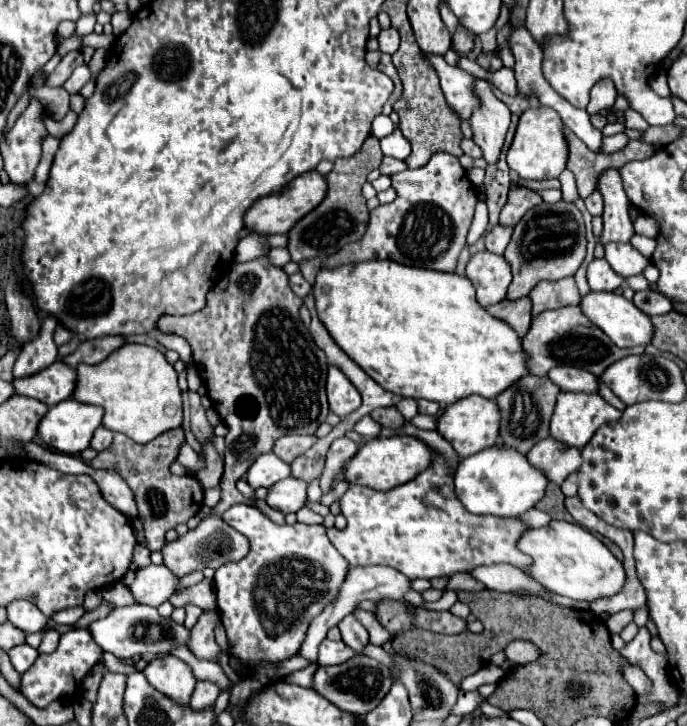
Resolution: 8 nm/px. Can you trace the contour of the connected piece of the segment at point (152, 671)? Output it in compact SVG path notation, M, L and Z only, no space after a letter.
M174 655L154 657L142 673L152 683L152 687L178 703L188 703L188 697L192 695L192 689L196 685L192 669Z

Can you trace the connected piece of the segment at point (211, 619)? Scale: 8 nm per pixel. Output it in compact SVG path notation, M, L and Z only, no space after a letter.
M206 609L198 617L196 625L192 627L192 653L200 659L216 661L220 649L214 641L214 627L220 623L220 615L216 609Z

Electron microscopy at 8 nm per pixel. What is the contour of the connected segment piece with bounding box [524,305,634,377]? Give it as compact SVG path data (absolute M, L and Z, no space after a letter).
M578 305L574 307L560 307L560 309L552 309L552 311L542 311L538 315L532 317L532 325L530 331L524 337L524 349L530 353L530 369L532 375L544 377L552 367L558 365L572 365L572 367L582 367L590 373L594 373L596 377L600 377L600 373L612 365L614 361L618 361L620 357L626 357L630 353L634 353L632 349L620 349L616 347L606 333L602 333L602 329L598 329L584 313Z

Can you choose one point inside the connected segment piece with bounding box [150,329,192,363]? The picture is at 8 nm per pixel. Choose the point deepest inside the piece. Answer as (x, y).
(173, 342)

